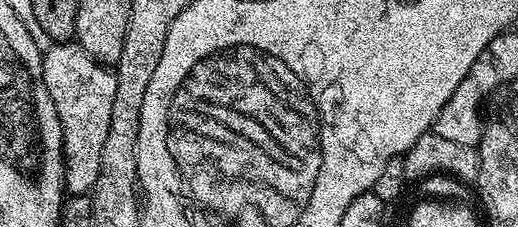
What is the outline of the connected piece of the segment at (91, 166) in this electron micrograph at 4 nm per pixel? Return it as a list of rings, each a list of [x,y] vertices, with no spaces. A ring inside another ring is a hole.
[[[62,41],[57,45],[50,45],[50,48],[45,48],[43,57],[42,57],[42,84],[46,86],[48,89],[48,93],[52,97],[52,101],[56,105],[56,113],[60,117],[60,121],[62,122],[62,154],[64,156],[64,187],[70,195],[85,195],[87,193],[93,192],[94,186],[96,185],[96,177],[100,177],[100,153],[104,153],[104,140],[108,138],[108,121],[112,121],[112,101],[116,101],[116,74],[113,70],[107,69],[103,64],[97,63],[91,55],[86,54],[85,51],[82,50],[81,47],[75,45],[70,41]]]

